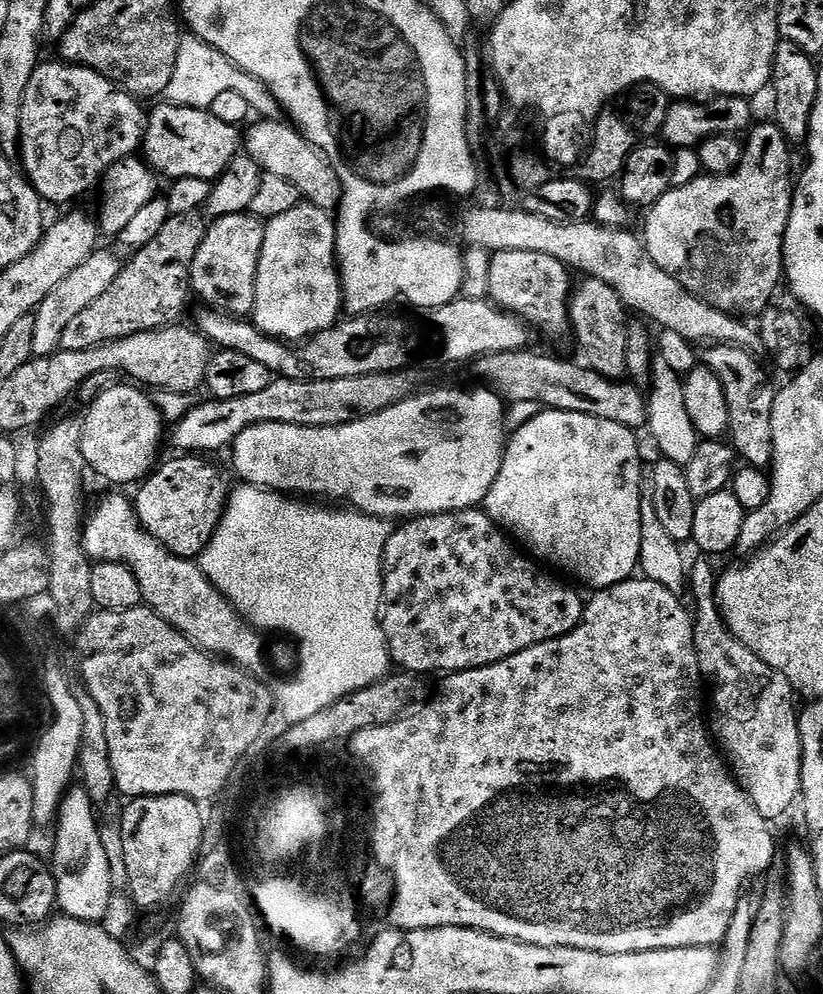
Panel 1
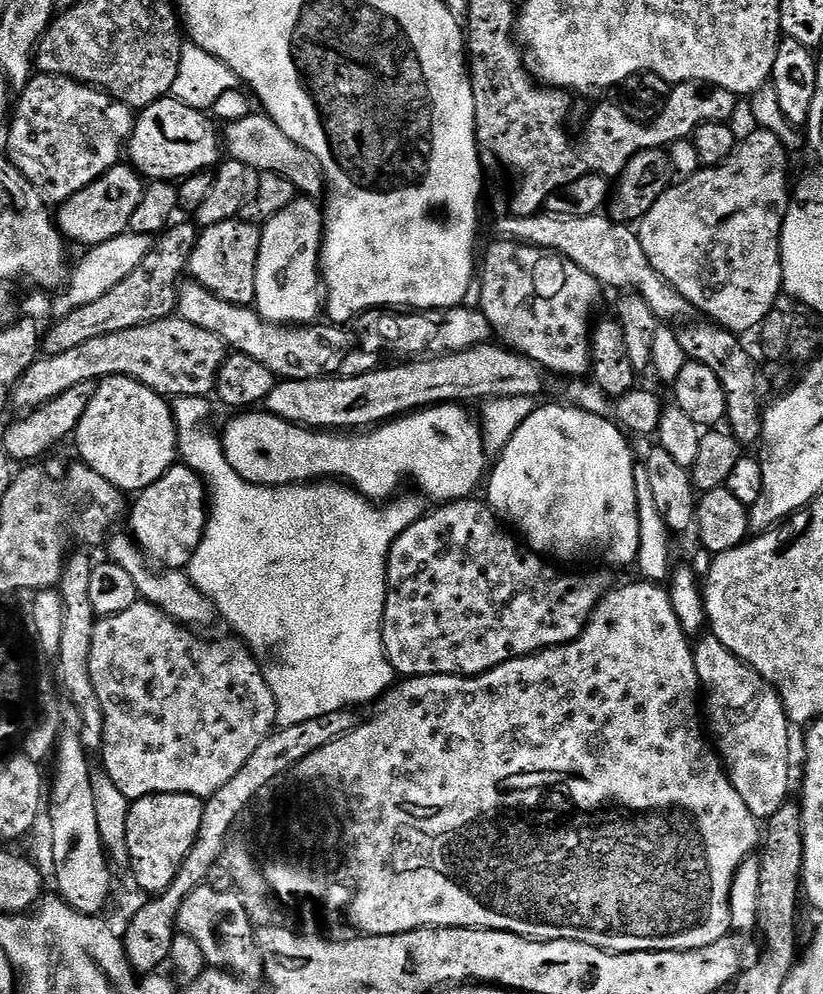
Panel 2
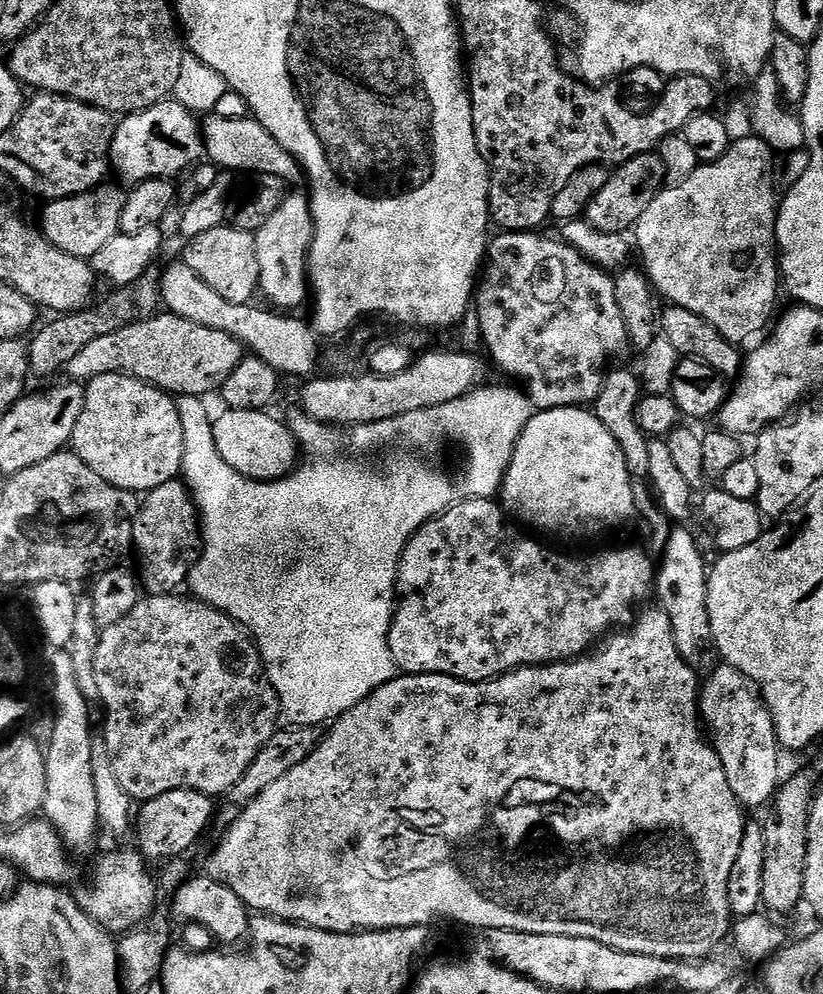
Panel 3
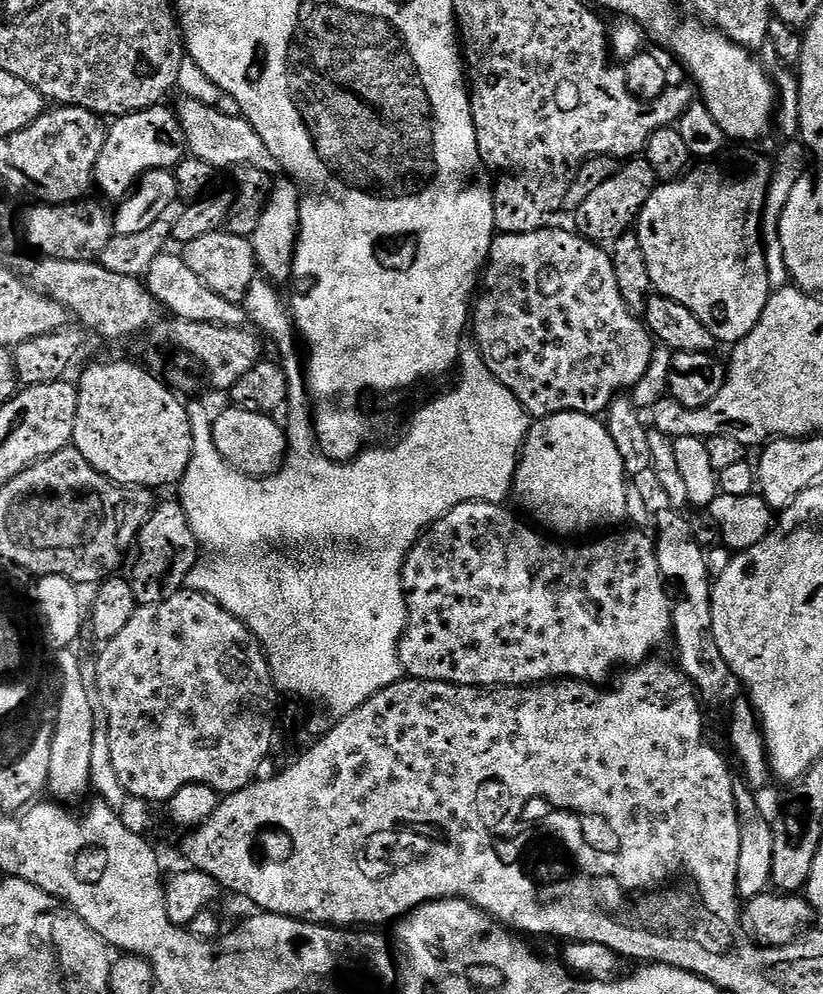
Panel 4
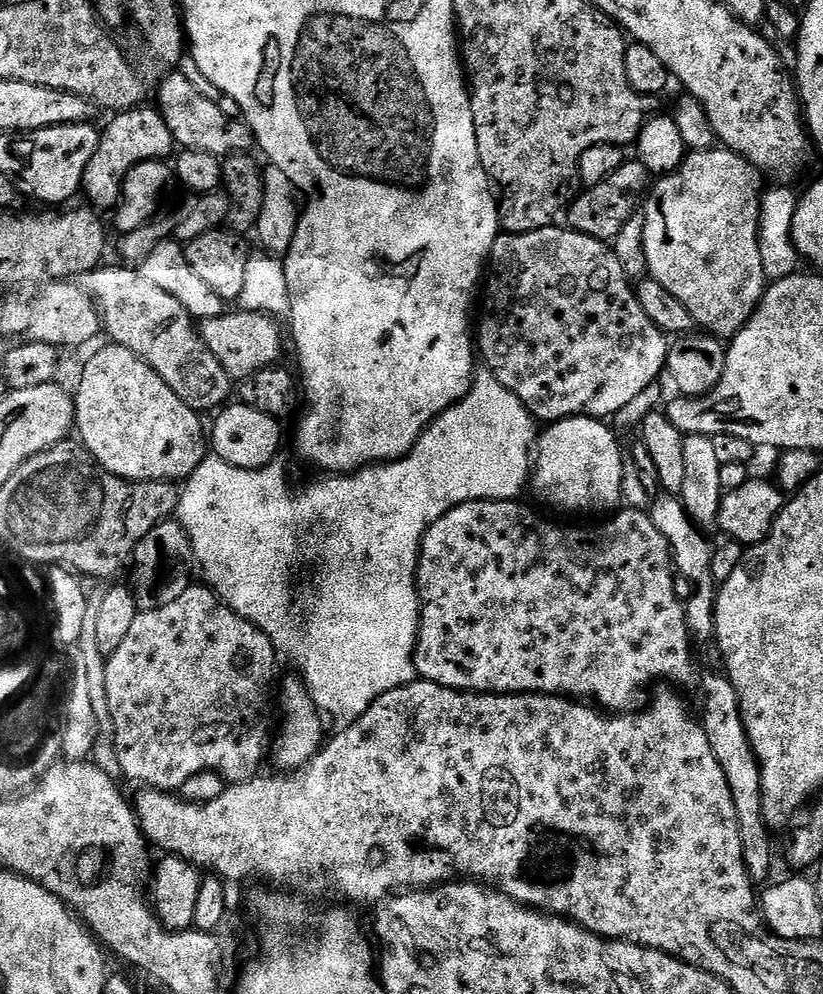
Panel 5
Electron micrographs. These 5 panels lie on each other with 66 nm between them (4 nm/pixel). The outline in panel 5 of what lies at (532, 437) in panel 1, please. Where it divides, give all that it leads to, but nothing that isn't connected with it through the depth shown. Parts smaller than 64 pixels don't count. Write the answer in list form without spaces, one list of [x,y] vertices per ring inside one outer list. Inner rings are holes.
[[[569,416],[566,420],[557,420],[549,423],[548,428],[539,433],[534,449],[534,467],[532,475],[530,477],[530,488],[531,491],[536,491],[536,496],[544,504],[549,504],[552,508],[561,508],[564,512],[604,512],[608,514],[617,507],[616,503],[621,503],[624,495],[624,474],[626,471],[626,465],[624,465],[624,456],[620,453],[620,444],[616,441],[616,436],[607,428],[605,421],[600,418],[593,418],[591,416]]]

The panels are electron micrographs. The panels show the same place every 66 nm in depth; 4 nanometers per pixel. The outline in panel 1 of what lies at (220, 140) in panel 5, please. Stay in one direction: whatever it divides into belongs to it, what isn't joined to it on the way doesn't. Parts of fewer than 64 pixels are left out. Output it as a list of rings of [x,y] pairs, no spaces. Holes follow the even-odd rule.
[[[260,118],[255,122],[257,124],[246,132],[246,154],[258,162],[261,173],[269,172],[278,174],[278,178],[286,178],[286,182],[298,186],[301,197],[307,198],[314,206],[339,209],[344,188],[331,162],[291,123],[280,118]]]

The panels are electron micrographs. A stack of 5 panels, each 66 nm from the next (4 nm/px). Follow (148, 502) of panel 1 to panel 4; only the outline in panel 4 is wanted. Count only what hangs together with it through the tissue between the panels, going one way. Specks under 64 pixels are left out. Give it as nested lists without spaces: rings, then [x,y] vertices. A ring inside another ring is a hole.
[[[173,498],[165,504],[157,503],[150,518],[142,526],[135,547],[140,548],[136,565],[132,568],[130,579],[137,601],[141,605],[157,604],[174,594],[185,591],[192,570],[200,558],[200,541],[196,540],[188,515],[179,499]]]

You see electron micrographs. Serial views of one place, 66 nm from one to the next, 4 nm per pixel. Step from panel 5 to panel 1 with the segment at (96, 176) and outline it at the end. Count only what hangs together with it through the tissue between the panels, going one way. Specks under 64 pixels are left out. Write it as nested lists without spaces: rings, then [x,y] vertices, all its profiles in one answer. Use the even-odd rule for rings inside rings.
[[[160,102],[156,109],[148,112],[148,129],[144,131],[142,156],[161,177],[169,176],[169,181],[186,178],[202,178],[215,182],[230,166],[230,162],[241,151],[242,132],[237,125],[222,122],[207,108],[187,108],[181,104]]]

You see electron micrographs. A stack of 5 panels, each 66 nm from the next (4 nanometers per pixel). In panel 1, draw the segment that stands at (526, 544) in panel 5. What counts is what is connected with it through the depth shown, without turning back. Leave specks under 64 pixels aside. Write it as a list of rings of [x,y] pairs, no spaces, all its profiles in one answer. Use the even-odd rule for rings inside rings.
[[[479,507],[418,516],[393,531],[384,551],[382,627],[388,655],[391,663],[400,667],[397,669],[408,674],[451,674],[485,668],[530,646],[564,636],[580,625],[585,597],[567,588],[563,579],[551,580],[535,559],[516,553],[511,543]]]

